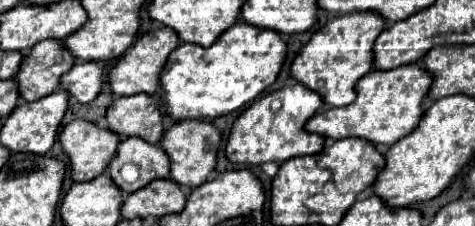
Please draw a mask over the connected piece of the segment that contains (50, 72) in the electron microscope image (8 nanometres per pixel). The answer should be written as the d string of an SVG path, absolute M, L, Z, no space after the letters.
M44 40L36 44L22 60L16 76L22 98L32 102L52 94L60 88L62 76L74 64L76 60L72 60L72 56L60 48L60 40Z

